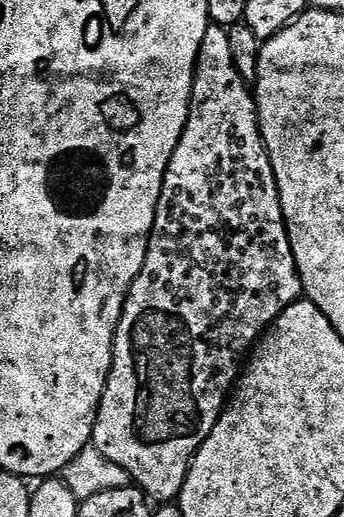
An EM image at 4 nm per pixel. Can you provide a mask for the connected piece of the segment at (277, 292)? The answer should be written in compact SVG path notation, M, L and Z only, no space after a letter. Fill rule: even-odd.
M210 23L207 34L203 34L203 42L199 46L197 65L193 71L193 93L189 99L189 117L183 134L175 146L175 154L171 154L171 162L165 171L163 190L159 194L159 206L149 235L145 261L135 282L129 288L121 311L121 320L117 323L117 333L113 339L113 365L95 418L92 447L98 448L103 458L111 458L115 466L123 466L123 470L127 470L130 481L140 488L150 501L176 501L181 495L183 482L189 473L189 463L193 461L194 454L203 446L203 442L217 425L217 419L225 411L226 403L242 371L243 361L250 355L251 349L261 339L265 329L276 322L279 314L287 310L287 306L302 299L302 296L301 279L297 273L291 242L285 229L275 174L257 121L257 102L254 93L239 74L235 66L235 58L231 58L229 32L219 24Z

